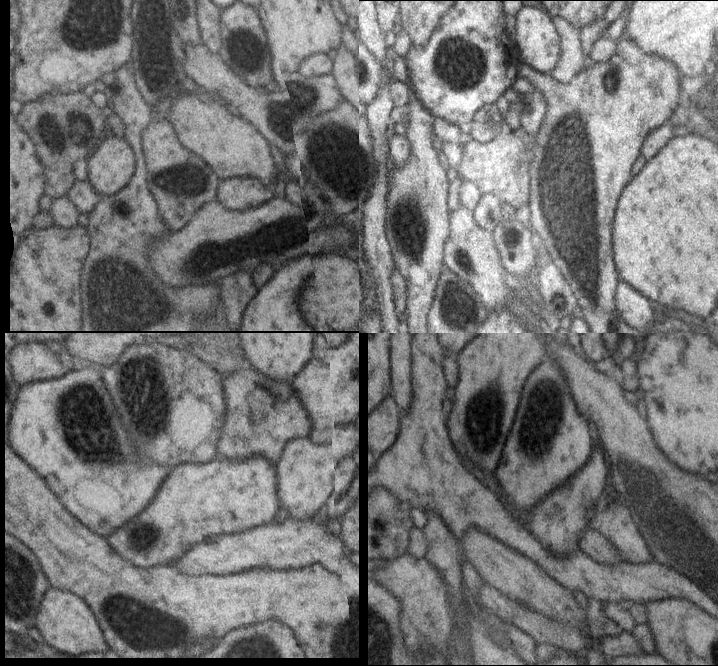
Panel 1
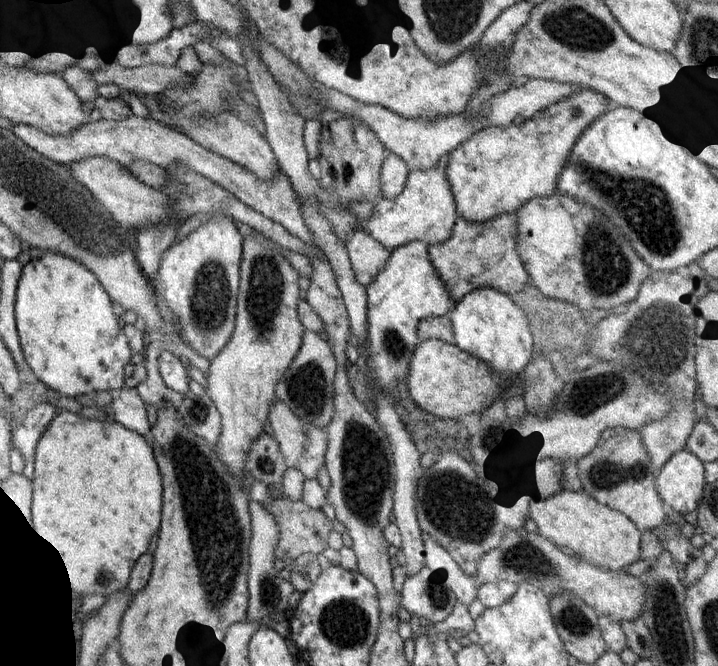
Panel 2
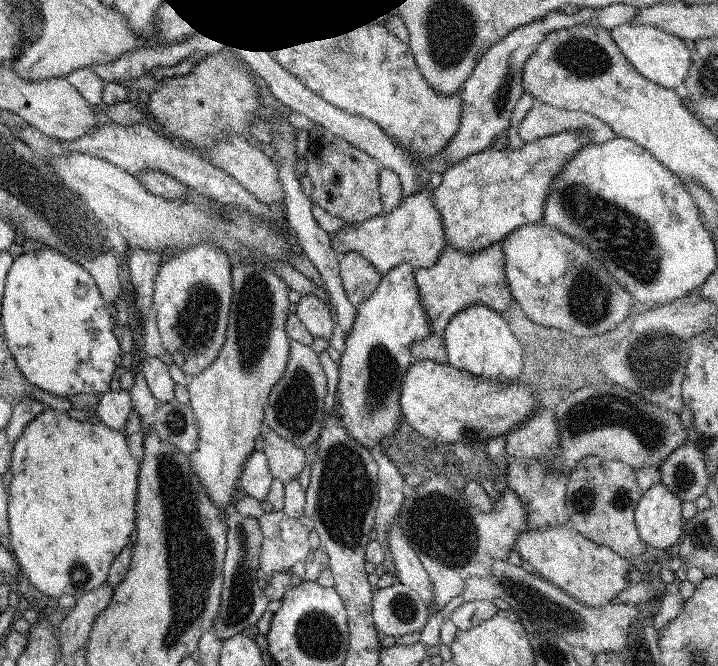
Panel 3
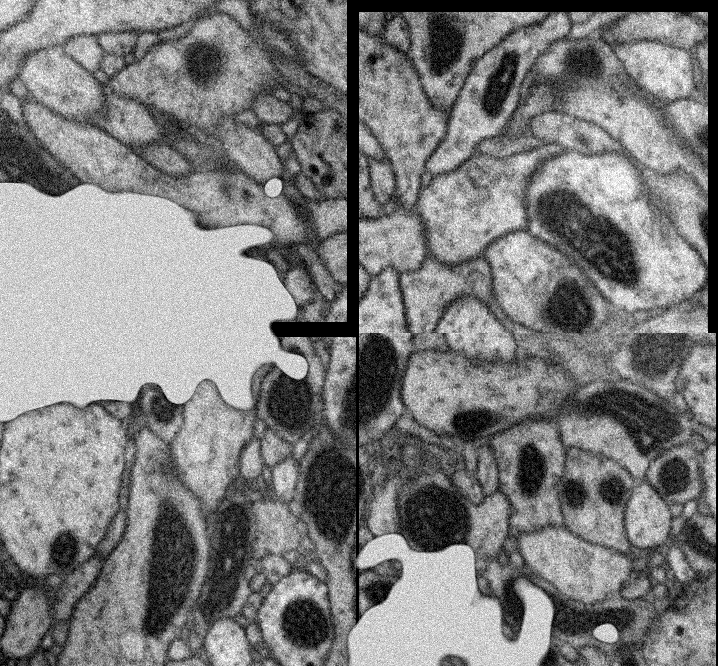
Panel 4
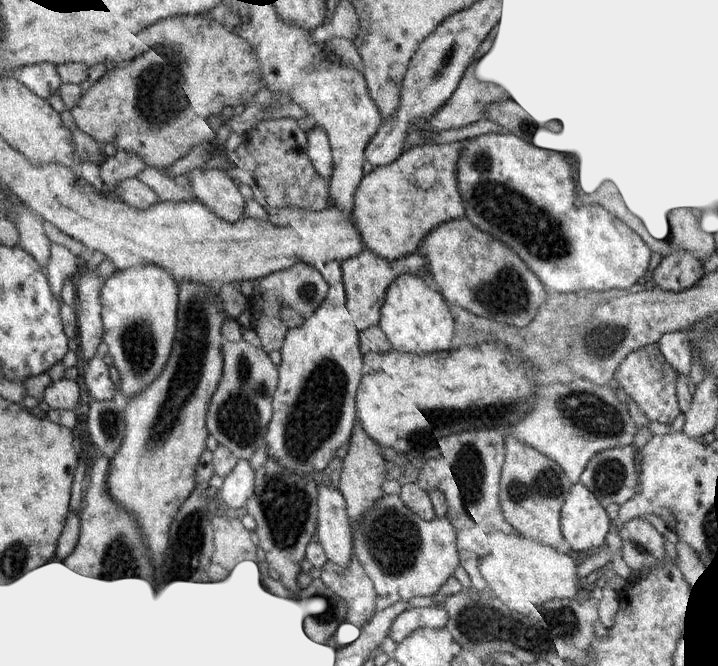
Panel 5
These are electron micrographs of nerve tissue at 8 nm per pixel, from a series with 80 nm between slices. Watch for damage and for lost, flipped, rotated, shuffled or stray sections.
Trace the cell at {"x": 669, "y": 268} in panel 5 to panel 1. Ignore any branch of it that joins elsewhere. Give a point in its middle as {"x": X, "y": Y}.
{"x": 29, "y": 362}

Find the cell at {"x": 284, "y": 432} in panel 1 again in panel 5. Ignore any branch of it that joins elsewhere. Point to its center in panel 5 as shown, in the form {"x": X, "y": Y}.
{"x": 366, "y": 278}

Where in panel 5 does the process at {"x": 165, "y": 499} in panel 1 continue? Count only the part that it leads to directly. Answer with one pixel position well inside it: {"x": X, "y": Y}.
{"x": 397, "y": 204}

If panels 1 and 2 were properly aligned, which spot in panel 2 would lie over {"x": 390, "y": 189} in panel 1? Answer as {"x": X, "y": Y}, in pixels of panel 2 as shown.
{"x": 389, "y": 487}

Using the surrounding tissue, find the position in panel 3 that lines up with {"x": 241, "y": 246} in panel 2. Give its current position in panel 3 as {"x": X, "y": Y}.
{"x": 232, "y": 255}

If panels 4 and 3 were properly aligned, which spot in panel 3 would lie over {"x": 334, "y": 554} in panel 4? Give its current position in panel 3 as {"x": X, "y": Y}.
{"x": 350, "y": 565}

